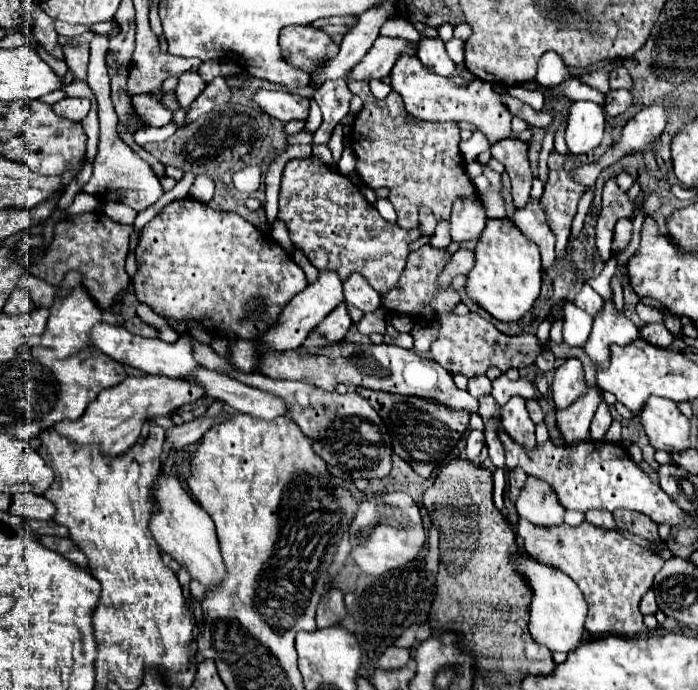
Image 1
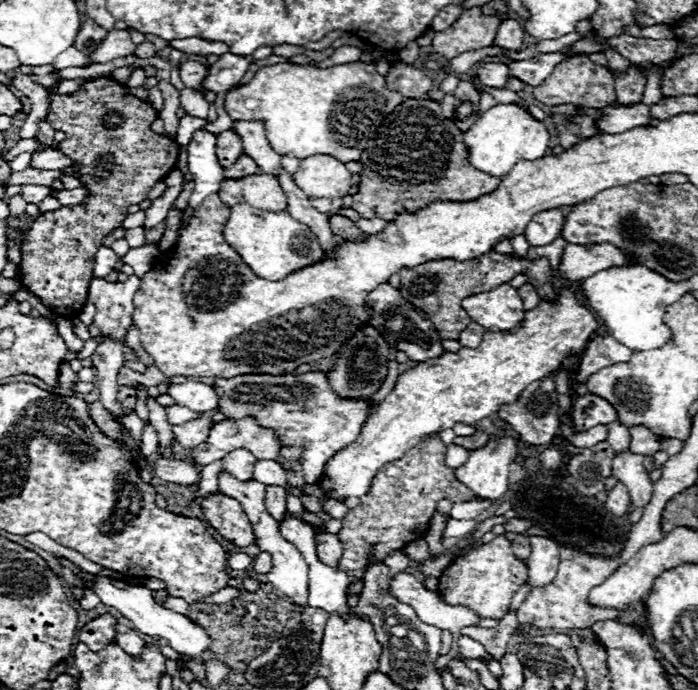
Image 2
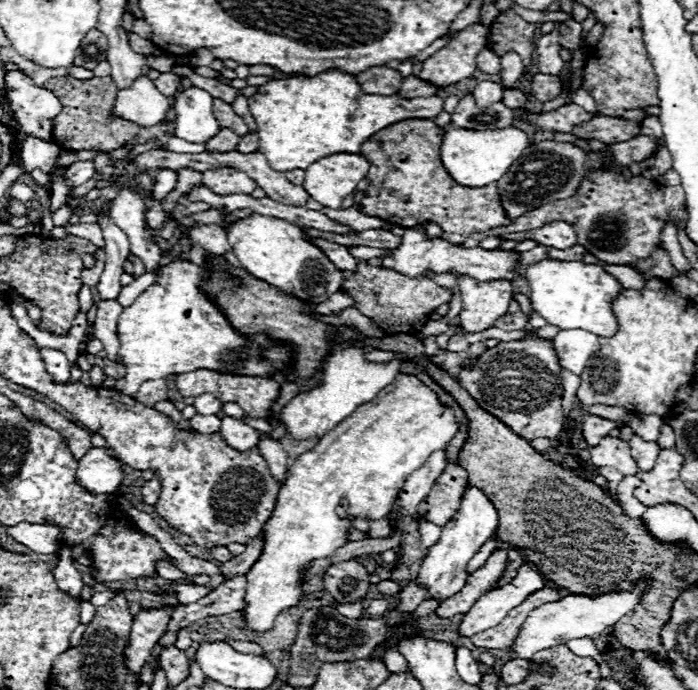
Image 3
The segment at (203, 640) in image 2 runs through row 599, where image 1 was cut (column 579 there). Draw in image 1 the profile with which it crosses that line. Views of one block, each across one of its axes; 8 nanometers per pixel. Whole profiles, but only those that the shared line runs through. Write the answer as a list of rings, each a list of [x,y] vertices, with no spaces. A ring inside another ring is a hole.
[[[578,100],[570,108],[566,144],[572,154],[588,154],[604,134],[604,108],[590,100]]]

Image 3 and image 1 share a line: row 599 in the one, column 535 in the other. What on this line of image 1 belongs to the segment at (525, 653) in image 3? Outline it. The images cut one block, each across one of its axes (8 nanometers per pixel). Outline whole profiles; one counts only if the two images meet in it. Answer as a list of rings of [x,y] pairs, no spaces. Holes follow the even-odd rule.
[[[520,552],[520,558],[514,560],[514,566],[520,574],[530,582],[534,590],[534,598],[530,604],[530,634],[550,652],[572,652],[582,644],[584,636],[584,620],[588,612],[588,604],[580,588],[574,584],[572,578],[560,574],[558,570],[550,570],[550,566],[542,566],[532,560],[526,552]]]

